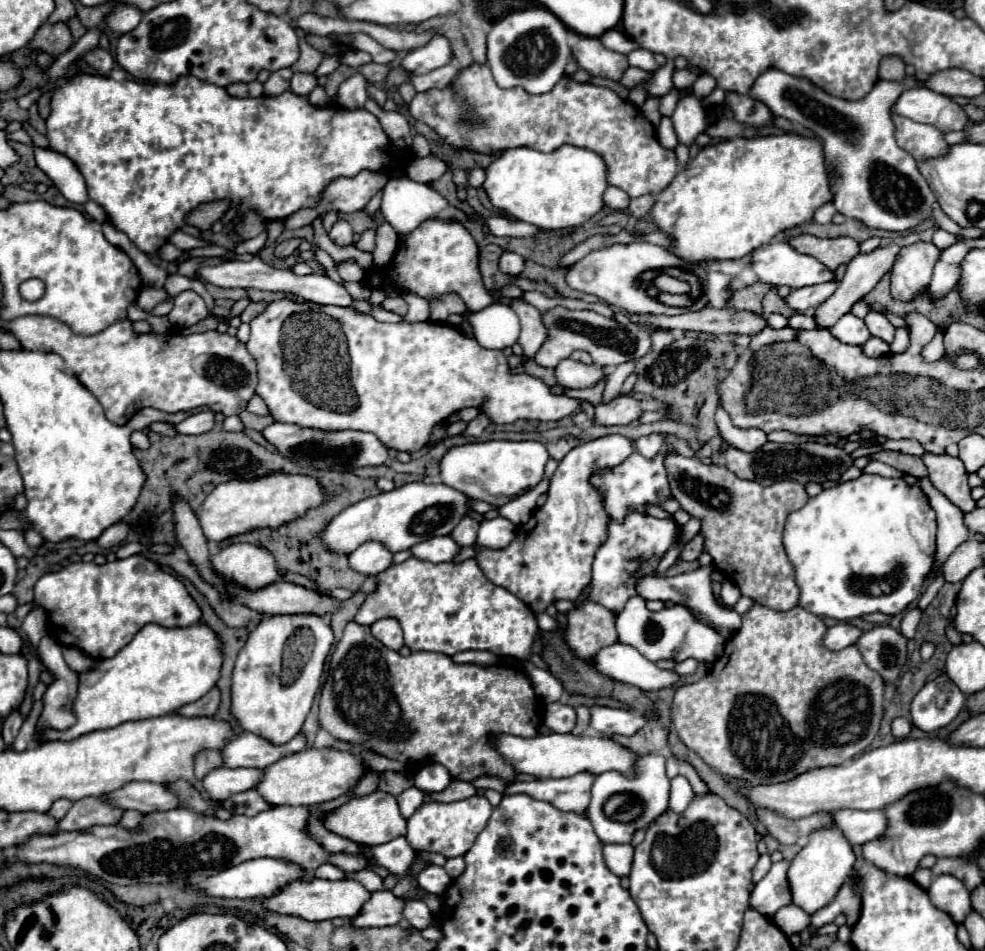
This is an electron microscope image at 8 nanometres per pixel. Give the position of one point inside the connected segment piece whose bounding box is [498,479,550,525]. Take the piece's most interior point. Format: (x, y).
(519, 510)

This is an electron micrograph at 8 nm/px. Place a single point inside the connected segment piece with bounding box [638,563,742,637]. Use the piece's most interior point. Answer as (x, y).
(694, 589)

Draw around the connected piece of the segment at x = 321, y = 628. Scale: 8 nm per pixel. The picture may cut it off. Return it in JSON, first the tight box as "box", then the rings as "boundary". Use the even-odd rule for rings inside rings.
{"box":[232,615,334,745],"boundary":[[[272,615],[262,619],[238,653],[232,675],[232,713],[244,731],[256,733],[274,745],[288,743],[300,733],[304,719],[312,707],[314,695],[320,689],[322,669],[328,651],[334,643],[334,633],[326,617],[302,615]],[[294,653],[294,667],[284,665],[286,655]]]}

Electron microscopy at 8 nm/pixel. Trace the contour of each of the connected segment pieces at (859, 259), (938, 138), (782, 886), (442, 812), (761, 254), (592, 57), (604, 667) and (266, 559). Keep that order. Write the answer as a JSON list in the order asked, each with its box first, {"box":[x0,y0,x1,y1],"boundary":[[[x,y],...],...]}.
[{"box":[814,245,900,329],"boundary":[[[888,245],[888,247],[878,247],[878,249],[874,249],[872,253],[866,253],[866,255],[856,255],[856,257],[848,263],[846,275],[844,275],[844,279],[840,281],[840,287],[834,291],[834,295],[828,297],[822,305],[818,305],[818,307],[814,309],[816,327],[818,327],[818,329],[830,329],[844,313],[848,313],[848,311],[852,309],[852,305],[854,305],[858,299],[862,299],[866,293],[870,293],[870,291],[876,287],[876,283],[880,281],[880,277],[886,275],[886,273],[892,269],[892,265],[894,265],[898,253],[900,253],[900,247]]]},{"box":[894,115,950,161],"boundary":[[[894,115],[894,127],[896,127],[894,137],[898,145],[904,151],[908,151],[916,161],[942,157],[950,149],[948,141],[944,139],[944,133],[934,125],[916,123],[908,117]]]},{"box":[750,859,792,917],"boundary":[[[782,859],[778,863],[772,863],[772,869],[768,875],[754,885],[750,893],[750,907],[760,911],[766,917],[772,917],[780,907],[792,903],[792,893],[788,887],[786,871],[790,867],[790,861]]]},{"box":[406,795,492,857],"boundary":[[[474,795],[474,797],[452,801],[452,803],[430,801],[416,809],[414,825],[410,825],[406,839],[410,841],[410,847],[414,851],[442,853],[444,857],[462,857],[470,851],[478,833],[486,827],[490,813],[492,813],[492,805],[488,803],[484,795]]]},{"box":[752,241,834,289],"boundary":[[[786,241],[768,243],[752,251],[752,269],[758,275],[760,283],[782,287],[790,285],[794,289],[806,285],[826,283],[834,277],[826,265],[816,261],[814,257],[800,255]]]},{"box":[572,37,628,81],"boundary":[[[580,37],[580,41],[572,47],[572,55],[578,59],[580,69],[590,71],[594,77],[608,77],[618,81],[628,69],[626,55],[606,49],[600,39],[594,37]]]},{"box":[592,645,680,693],"boundary":[[[610,645],[604,647],[592,665],[606,677],[632,683],[644,691],[658,693],[666,687],[676,687],[680,681],[680,675],[670,669],[660,669],[654,661],[646,661],[634,647],[630,645]]]},{"box":[212,543,280,589],"boundary":[[[232,543],[222,547],[212,557],[212,569],[248,589],[262,589],[280,577],[274,555],[252,543]]]}]

